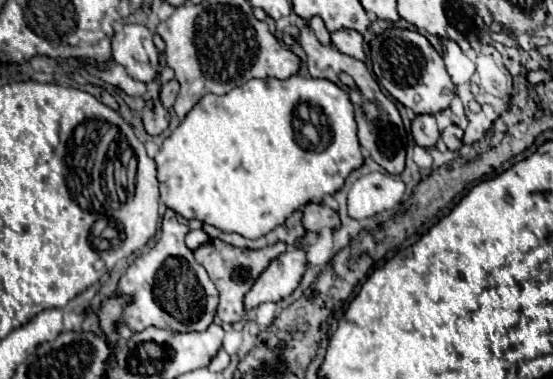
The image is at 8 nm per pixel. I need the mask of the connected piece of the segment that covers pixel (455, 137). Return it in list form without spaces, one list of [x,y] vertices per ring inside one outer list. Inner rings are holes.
[[[450,124],[440,132],[442,142],[446,144],[448,150],[460,150],[462,148],[462,128],[456,124]]]

